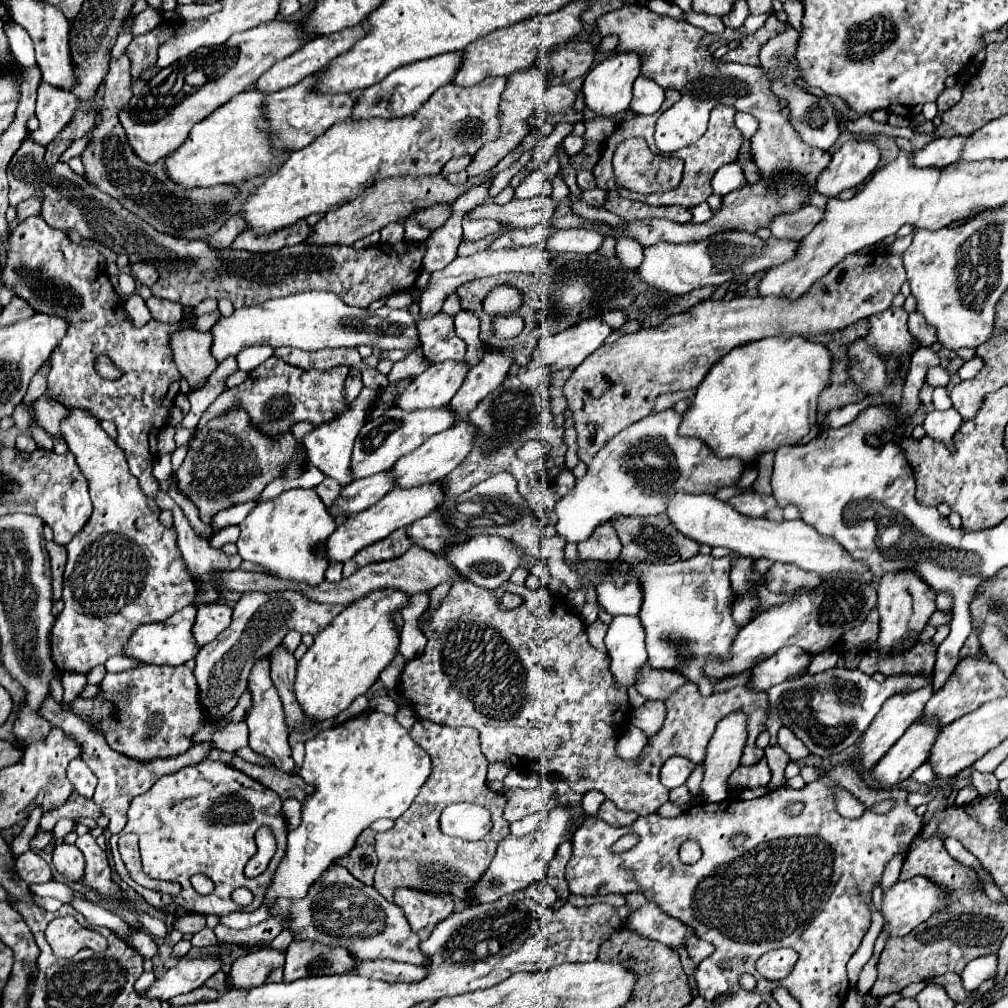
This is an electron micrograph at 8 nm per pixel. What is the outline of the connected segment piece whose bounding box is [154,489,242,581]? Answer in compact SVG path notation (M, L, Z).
M160 489L154 498L160 510L170 510L174 513L174 529L178 533L178 549L186 563L186 569L192 577L200 577L202 581L208 579L212 571L230 571L238 569L242 558L239 554L226 557L220 549L212 549L206 539L198 537L192 527L188 525L184 513L176 503Z

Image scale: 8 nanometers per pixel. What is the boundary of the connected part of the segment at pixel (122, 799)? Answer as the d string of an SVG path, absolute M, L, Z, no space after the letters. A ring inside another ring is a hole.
M54 699L44 701L44 707L40 709L40 713L52 723L52 727L62 727L66 733L70 733L84 747L82 759L88 763L92 773L98 777L98 787L94 791L94 803L102 809L102 817L106 817L110 821L108 831L112 835L116 835L124 829L126 809L136 795L142 795L144 791L148 791L162 775L168 775L168 773L180 771L182 767L196 765L196 763L204 761L208 757L208 753L214 749L212 743L198 743L198 745L192 745L192 749L188 749L186 753L180 753L176 757L158 757L156 761L132 761L132 757L124 757L122 753L116 753L112 747L108 747L102 735L90 731L82 719L78 719L70 711L64 711Z

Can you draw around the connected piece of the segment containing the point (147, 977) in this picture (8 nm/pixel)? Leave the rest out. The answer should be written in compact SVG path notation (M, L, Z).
M143 972L139 979L136 981L134 988L136 989L138 994L144 993L150 985L154 983L156 980L156 976L151 972Z

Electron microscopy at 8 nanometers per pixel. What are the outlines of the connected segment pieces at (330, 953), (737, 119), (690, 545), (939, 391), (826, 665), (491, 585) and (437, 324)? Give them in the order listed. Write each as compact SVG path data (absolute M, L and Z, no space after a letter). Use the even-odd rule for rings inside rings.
M292 941L286 951L284 981L296 981L308 975L346 973L352 965L354 959L346 949L334 949L310 941Z
M736 113L736 115L734 115L734 123L736 123L736 127L744 133L744 137L746 137L746 139L748 139L748 137L752 137L752 135L754 135L754 131L758 129L756 119L754 119L752 115L748 115L748 113Z
M654 515L654 517L614 517L612 519L614 529L618 531L618 537L622 541L622 553L620 561L630 561L630 565L652 561L652 563L676 563L694 557L700 551L700 545L688 537L684 537L666 515Z
M936 387L934 389L934 401L932 401L932 405L934 405L934 409L936 410L946 410L948 407L952 407L948 391L944 387Z
M834 648L827 649L818 655L815 655L807 672L814 675L822 671L832 669L837 665L839 654Z
M480 535L480 537L472 537L460 545L448 545L448 549L444 549L444 557L460 571L462 577L466 577L468 581L472 581L478 587L484 589L498 589L502 583L506 583L510 579L510 575L524 565L526 553L522 551L520 545L504 539L504 537L494 537L494 535Z
M410 305L410 313L418 325L422 351L432 363L440 363L446 359L460 359L466 353L466 343L456 335L454 317L446 313L436 313L432 317L424 317L420 313L420 305Z

